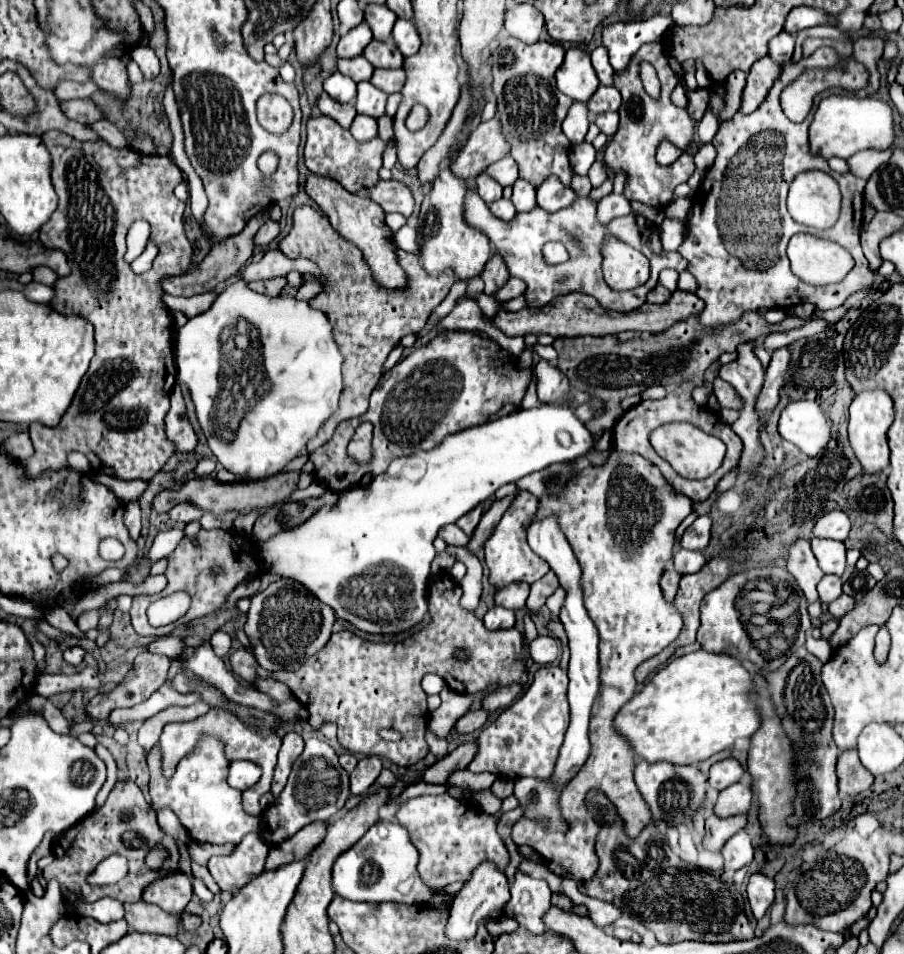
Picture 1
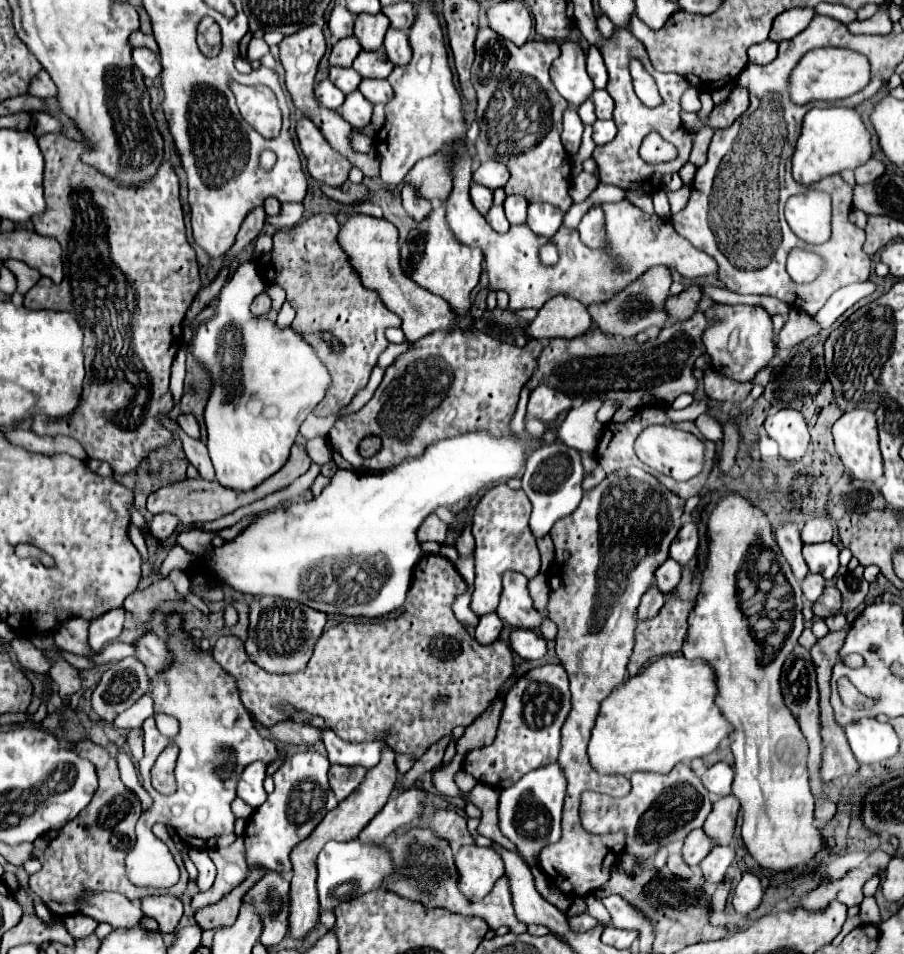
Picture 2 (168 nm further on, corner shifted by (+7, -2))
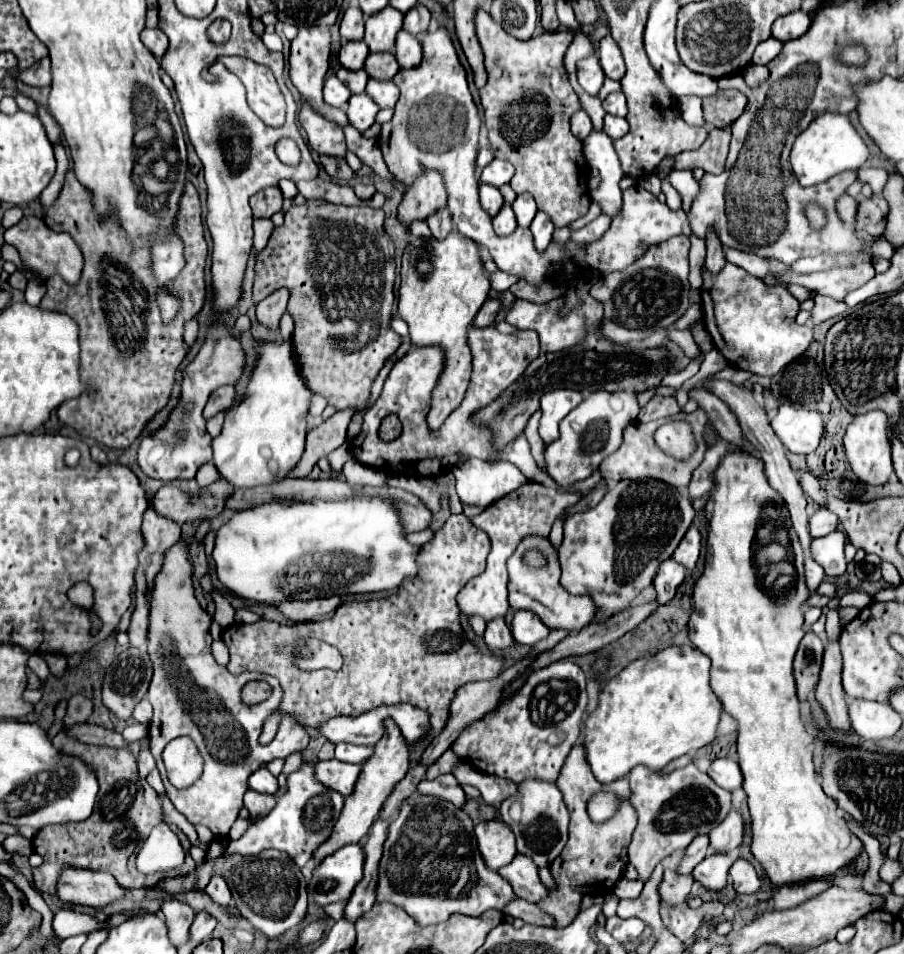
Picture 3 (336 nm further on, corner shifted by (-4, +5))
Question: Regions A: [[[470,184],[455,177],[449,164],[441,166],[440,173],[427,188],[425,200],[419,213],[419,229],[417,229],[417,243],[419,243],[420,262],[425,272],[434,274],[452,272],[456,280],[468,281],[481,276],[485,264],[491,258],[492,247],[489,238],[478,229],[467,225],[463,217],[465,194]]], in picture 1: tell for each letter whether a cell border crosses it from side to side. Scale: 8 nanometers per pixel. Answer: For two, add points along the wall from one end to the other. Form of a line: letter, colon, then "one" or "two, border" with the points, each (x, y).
A: one

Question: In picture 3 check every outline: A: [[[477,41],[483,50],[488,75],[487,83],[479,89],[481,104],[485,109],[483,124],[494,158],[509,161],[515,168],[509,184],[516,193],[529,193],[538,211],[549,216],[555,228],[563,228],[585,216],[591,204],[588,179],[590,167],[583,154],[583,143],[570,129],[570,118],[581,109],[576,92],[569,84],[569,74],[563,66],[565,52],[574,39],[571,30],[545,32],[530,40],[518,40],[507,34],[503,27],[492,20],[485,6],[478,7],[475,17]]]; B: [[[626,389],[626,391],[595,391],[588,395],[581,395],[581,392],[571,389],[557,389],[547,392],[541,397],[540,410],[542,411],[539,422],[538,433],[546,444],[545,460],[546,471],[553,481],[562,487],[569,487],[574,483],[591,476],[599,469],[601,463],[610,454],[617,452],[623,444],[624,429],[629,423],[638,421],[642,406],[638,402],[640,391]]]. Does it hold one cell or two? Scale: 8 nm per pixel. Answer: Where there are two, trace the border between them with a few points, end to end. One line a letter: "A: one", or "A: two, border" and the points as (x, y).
A: one
B: two, border (585, 396), (559, 423), (558, 437), (546, 445)

